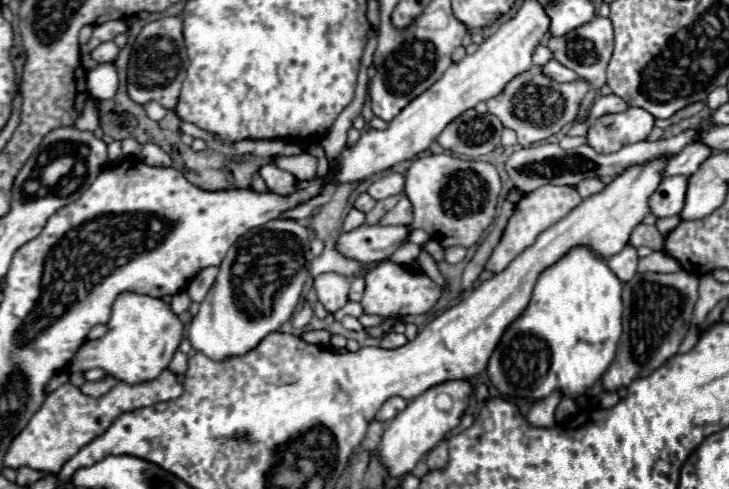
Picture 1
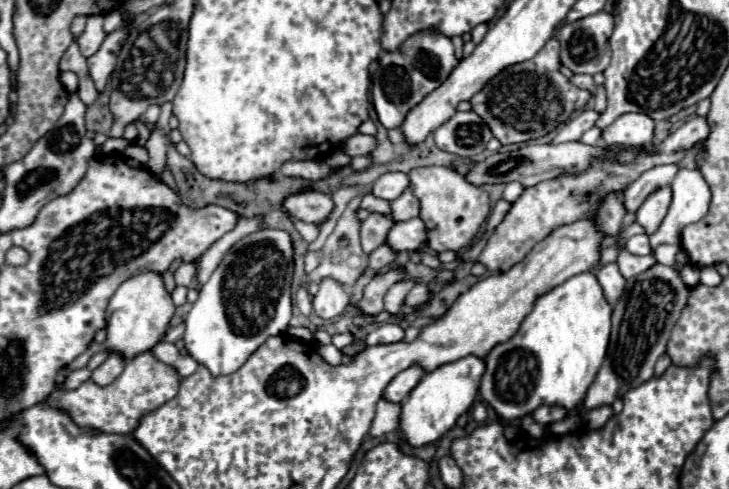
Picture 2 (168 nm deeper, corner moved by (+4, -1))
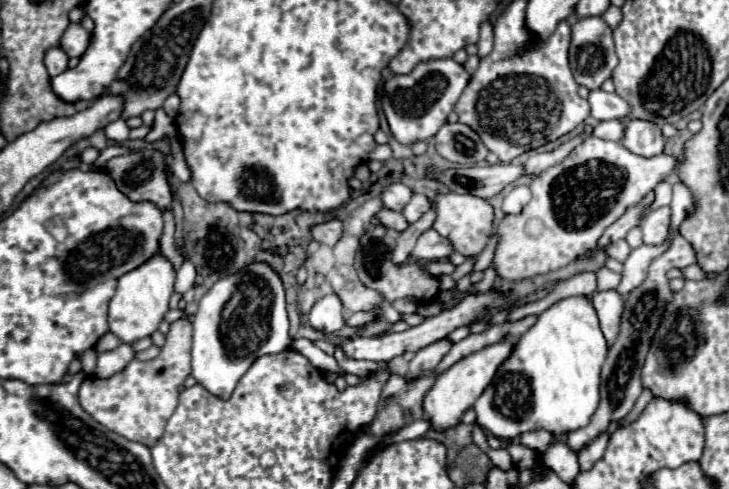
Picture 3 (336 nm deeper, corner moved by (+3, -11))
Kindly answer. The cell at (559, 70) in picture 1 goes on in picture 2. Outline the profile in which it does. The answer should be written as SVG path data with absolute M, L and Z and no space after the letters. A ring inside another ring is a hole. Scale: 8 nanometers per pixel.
M576 73L576 75L572 75L568 81L572 81L572 85L576 85L576 87L580 87L580 89L590 91L592 95L594 95L594 91L596 91L596 85L594 85L594 81L592 81L590 75L580 75L580 73Z

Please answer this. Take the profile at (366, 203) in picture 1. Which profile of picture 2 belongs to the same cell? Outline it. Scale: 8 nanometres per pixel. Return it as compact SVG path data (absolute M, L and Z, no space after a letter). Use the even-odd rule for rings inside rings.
M364 195L362 197L362 203L360 203L360 209L366 209L370 213L382 213L382 215L388 215L390 213L390 203L384 201L384 199L378 199L374 195Z

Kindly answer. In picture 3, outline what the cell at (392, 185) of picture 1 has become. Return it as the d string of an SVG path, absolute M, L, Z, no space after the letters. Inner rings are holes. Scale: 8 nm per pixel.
M393 183L389 187L385 187L381 199L383 199L383 205L391 211L403 211L403 207L409 203L411 199L411 189L405 187L403 183Z

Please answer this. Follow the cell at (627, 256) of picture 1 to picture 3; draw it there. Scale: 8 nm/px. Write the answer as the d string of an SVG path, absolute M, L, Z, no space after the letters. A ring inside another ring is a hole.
M601 291L601 293L593 295L591 303L597 311L599 325L601 325L605 339L607 339L607 345L611 347L617 339L619 321L621 321L621 313L623 313L623 299L617 291Z

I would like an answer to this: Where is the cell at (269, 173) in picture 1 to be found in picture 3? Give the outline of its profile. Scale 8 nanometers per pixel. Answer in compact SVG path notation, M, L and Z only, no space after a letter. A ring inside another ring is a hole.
M331 219L331 221L315 225L311 229L313 239L319 241L319 243L323 243L323 245L329 245L329 247L333 247L341 239L341 231L343 231L343 225L341 225L339 219Z

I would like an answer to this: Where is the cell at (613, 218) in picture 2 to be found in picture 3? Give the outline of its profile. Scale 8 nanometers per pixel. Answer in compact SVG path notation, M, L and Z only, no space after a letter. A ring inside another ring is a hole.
M621 239L621 241L617 241L617 243L613 243L613 245L609 245L607 249L605 249L605 253L609 255L609 257L613 257L613 259L617 259L617 261L625 261L627 259L627 255L631 253L631 247L627 245L627 241L625 239Z

